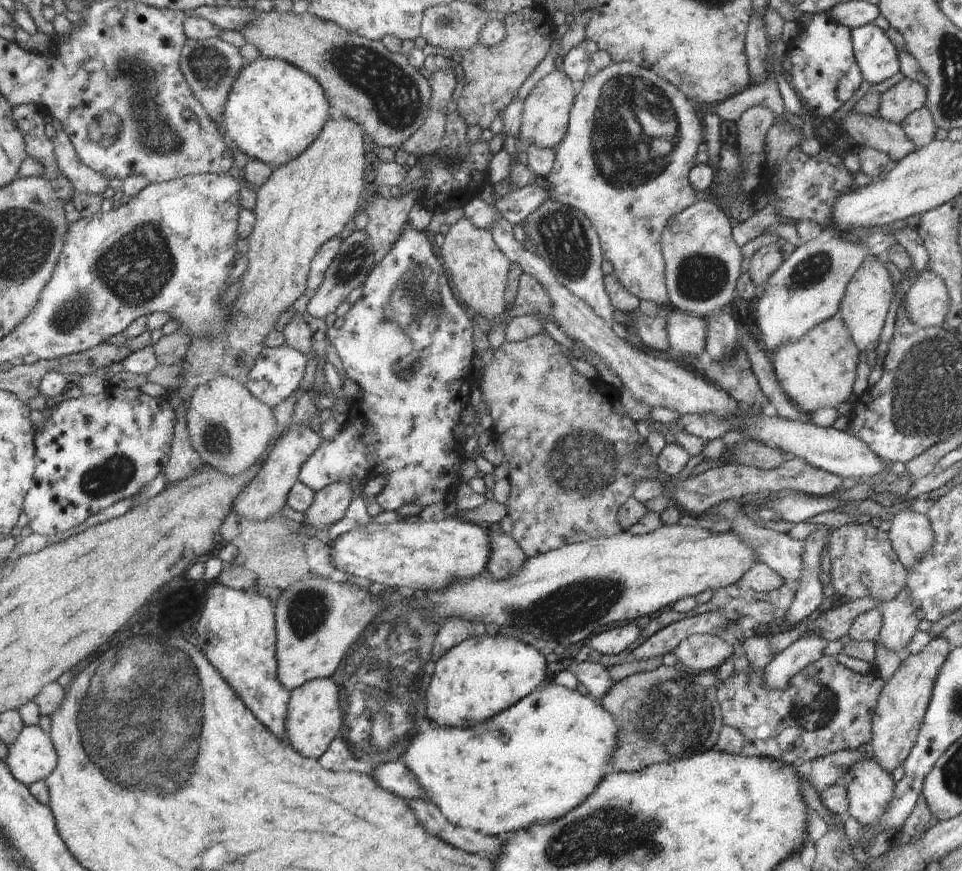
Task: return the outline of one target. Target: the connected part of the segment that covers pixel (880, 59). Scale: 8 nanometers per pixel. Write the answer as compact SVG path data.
M872 23L851 30L856 62L871 85L901 72L897 48L883 31Z

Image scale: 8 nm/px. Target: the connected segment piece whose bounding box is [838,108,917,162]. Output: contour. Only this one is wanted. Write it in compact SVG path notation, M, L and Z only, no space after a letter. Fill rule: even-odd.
M854 108L838 122L842 122L842 128L848 132L850 138L854 138L856 145L888 153L893 161L898 162L917 149L899 124L860 114Z

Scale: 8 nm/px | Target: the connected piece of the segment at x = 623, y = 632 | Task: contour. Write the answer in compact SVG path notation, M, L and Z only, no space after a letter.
M630 621L626 626L616 626L610 631L592 636L587 645L600 654L617 655L624 649L634 646L639 639L639 634L638 626L634 621Z

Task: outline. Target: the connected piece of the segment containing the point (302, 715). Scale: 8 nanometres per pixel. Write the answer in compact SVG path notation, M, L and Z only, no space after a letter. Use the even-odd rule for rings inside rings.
M331 677L305 682L290 692L284 721L285 736L288 744L298 754L320 760L332 739L343 734L344 718L342 705L339 704L340 695L339 686Z

